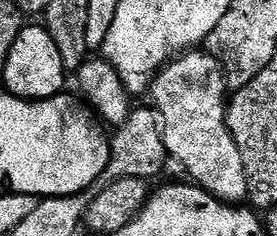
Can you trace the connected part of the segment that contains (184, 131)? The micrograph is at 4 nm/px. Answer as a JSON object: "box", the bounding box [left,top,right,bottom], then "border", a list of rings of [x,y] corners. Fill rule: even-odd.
{"box":[151,48,249,204],"border":[[[201,48],[178,53],[157,71],[151,87],[152,94],[151,106],[161,123],[161,135],[165,141],[166,155],[172,161],[174,158],[175,161],[181,162],[182,168],[190,174],[188,177],[196,185],[203,187],[211,196],[230,204],[244,203],[249,197],[247,172],[243,168],[243,156],[239,156],[239,144],[235,144],[229,131],[227,83],[225,71],[221,68],[220,57]]]}

